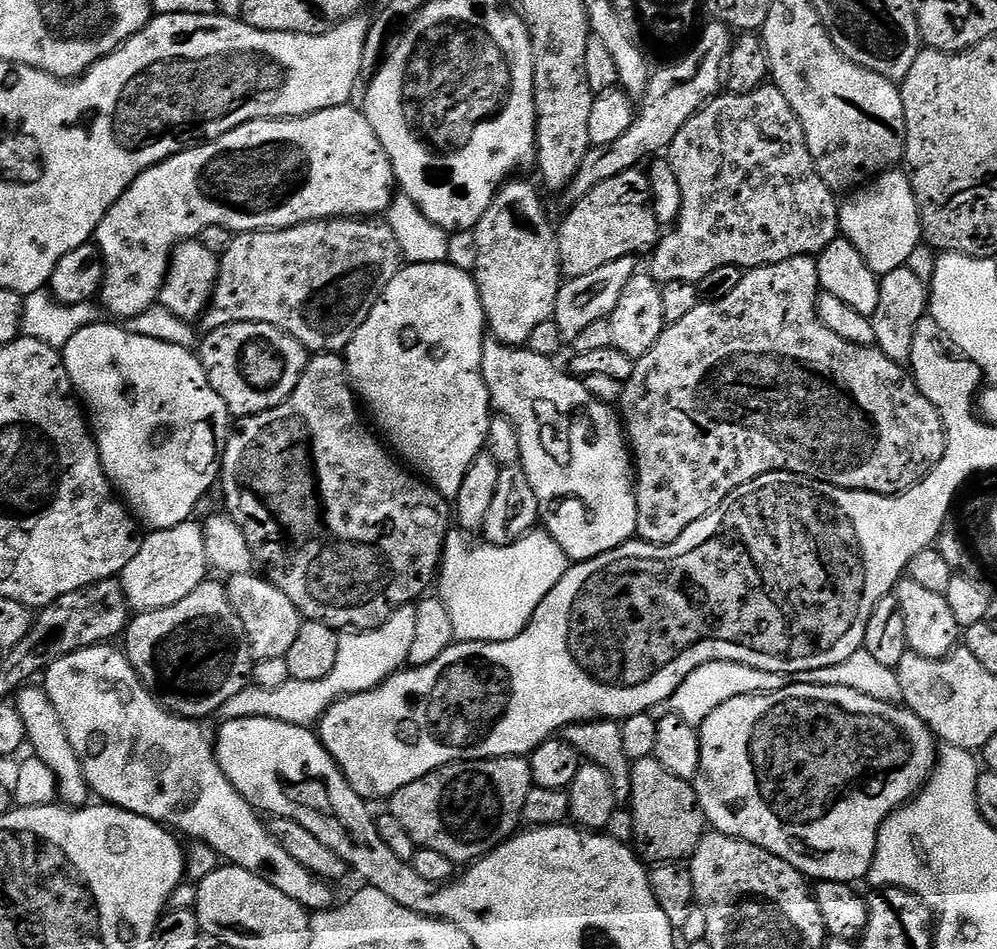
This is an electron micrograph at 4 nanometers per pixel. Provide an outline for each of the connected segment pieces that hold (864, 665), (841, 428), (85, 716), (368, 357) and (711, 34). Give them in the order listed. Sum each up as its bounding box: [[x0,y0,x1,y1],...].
[[670,650,900,726],[618,256,946,544],[42,643,333,913],[346,262,494,498],[562,22,733,202]]

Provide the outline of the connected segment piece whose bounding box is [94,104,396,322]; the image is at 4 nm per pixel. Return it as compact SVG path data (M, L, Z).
M340 104L337 108L311 112L308 116L246 122L209 144L187 148L185 152L150 166L125 190L122 198L110 206L94 237L104 262L99 303L102 308L104 303L105 310L112 315L109 317L124 322L152 307L159 301L173 248L185 240L199 237L203 228L218 226L239 234L293 228L311 220L376 218L387 213L395 184L390 158L378 134L374 134L374 126L370 126L367 116L359 108Z

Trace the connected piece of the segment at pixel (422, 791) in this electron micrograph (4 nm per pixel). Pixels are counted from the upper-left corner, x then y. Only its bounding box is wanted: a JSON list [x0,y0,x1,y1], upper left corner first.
[390,757,533,866]

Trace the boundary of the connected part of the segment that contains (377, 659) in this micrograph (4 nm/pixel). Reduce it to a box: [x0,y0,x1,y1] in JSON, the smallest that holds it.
[219,604,416,728]

